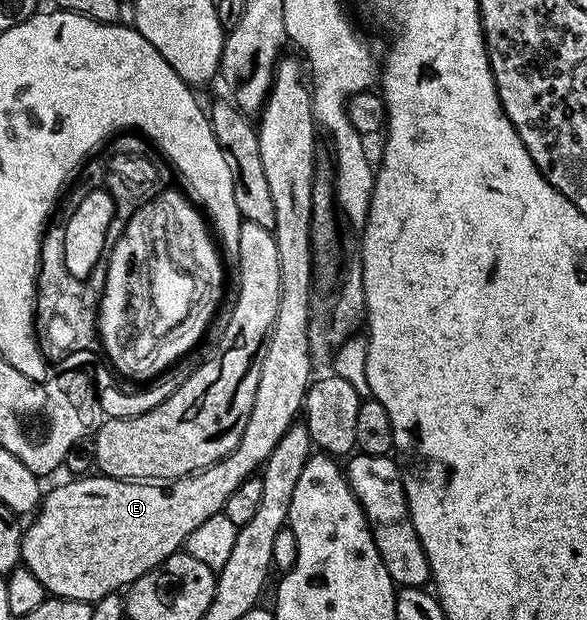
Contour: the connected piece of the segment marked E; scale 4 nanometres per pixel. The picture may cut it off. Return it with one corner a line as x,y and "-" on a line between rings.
284,57
277,63
276,71
272,75
272,87
268,90
268,99
258,115
263,172
266,173
267,188
270,189
271,200
274,201
274,225
270,230
274,237
274,245
278,245
278,314
274,317
274,325
269,330
264,345
262,373
258,373
258,393
254,393
254,405
250,409
246,429
230,454
194,475
182,475
178,479
163,483
109,479
103,473
92,473
87,477
73,477
66,485
51,488
41,498
39,508
31,520
33,523
29,522
25,526
22,537
23,566
28,567
30,573
38,577
38,581
42,581
49,596
94,604
102,597
123,592
131,587
134,581
138,581
138,577
150,573
150,569
166,561
166,557
177,554
183,548
186,537
190,537
190,533
194,533
194,529
198,529
202,521
221,514
230,493
234,493
234,489
238,489
242,481
246,481
263,468
270,453
274,453
274,445
282,441
282,433
286,433
286,429
290,429
290,425
297,422
301,414
306,393
314,382
314,364
310,353
310,333
314,329
310,213
314,177
318,166
318,124
312,115
312,92
306,82
301,60
296,59

